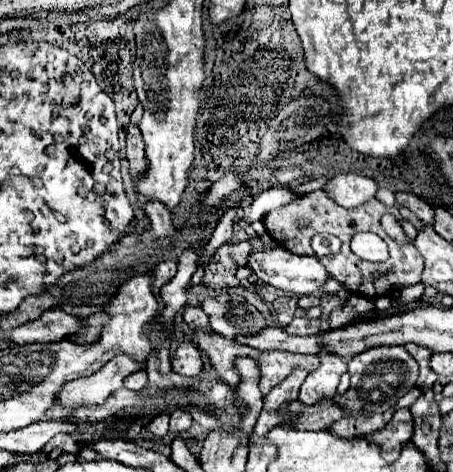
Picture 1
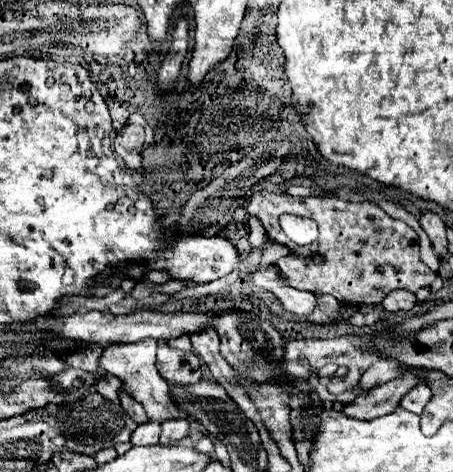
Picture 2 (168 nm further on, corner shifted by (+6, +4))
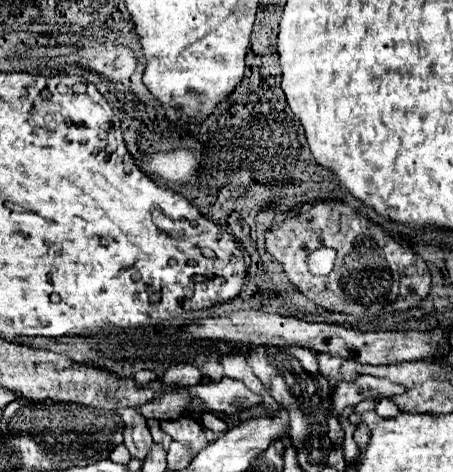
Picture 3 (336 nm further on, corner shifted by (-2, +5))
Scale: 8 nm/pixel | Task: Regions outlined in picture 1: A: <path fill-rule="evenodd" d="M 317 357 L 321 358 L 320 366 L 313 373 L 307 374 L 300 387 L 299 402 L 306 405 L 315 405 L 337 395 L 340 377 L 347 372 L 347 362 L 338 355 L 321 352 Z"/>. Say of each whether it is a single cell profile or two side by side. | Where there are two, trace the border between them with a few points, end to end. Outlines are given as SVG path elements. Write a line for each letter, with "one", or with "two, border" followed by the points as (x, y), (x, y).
A: one

